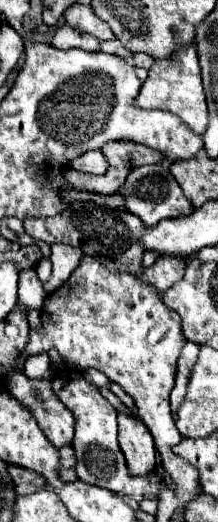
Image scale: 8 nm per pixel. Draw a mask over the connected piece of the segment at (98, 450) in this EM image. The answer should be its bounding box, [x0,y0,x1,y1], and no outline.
[52,370,160,498]

